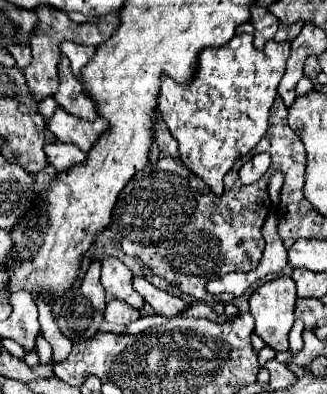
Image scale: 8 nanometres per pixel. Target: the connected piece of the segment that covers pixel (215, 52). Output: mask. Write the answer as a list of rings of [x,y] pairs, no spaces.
[[[245,33],[245,35],[235,35],[235,37],[233,37],[227,45],[223,45],[223,47],[207,47],[207,49],[203,49],[203,51],[199,53],[199,59],[197,59],[197,71],[195,71],[195,75],[193,75],[187,83],[175,83],[169,75],[161,75],[161,93],[159,93],[159,97],[157,97],[157,109],[159,109],[161,117],[165,119],[171,135],[173,135],[173,137],[177,139],[177,143],[179,143],[181,161],[183,161],[195,175],[199,175],[199,177],[209,185],[209,189],[211,189],[215,195],[221,195],[221,193],[223,193],[223,177],[225,177],[225,173],[233,167],[235,159],[247,155],[247,153],[265,137],[267,127],[269,127],[271,105],[273,105],[273,99],[275,99],[275,95],[277,95],[277,85],[279,85],[279,81],[281,81],[281,77],[283,77],[283,73],[285,73],[285,63],[287,63],[287,57],[289,57],[289,49],[291,49],[291,43],[289,43],[289,41],[281,41],[281,43],[277,43],[277,41],[267,41],[267,43],[265,43],[265,49],[259,51],[259,49],[253,47],[253,35],[247,35],[247,33]]]

